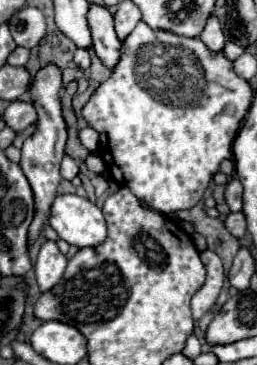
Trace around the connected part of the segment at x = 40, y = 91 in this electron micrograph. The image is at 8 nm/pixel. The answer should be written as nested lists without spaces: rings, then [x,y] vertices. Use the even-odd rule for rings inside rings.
[[[48,63],[42,67],[30,85],[30,95],[32,95],[32,105],[38,113],[36,119],[36,131],[24,141],[22,145],[22,157],[20,157],[20,167],[32,187],[34,195],[34,219],[28,227],[28,249],[34,245],[34,241],[40,237],[46,215],[50,211],[52,199],[56,197],[56,189],[60,183],[60,161],[64,157],[64,145],[66,145],[66,123],[62,117],[62,107],[60,107],[60,89],[62,89],[62,71],[54,65]]]

